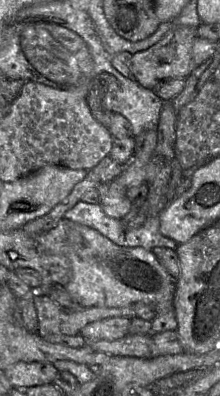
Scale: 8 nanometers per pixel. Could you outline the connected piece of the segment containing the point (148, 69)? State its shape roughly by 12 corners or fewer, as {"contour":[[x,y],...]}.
{"contour":[[174,26],[133,54],[133,78],[153,89],[196,68],[196,28]]}

